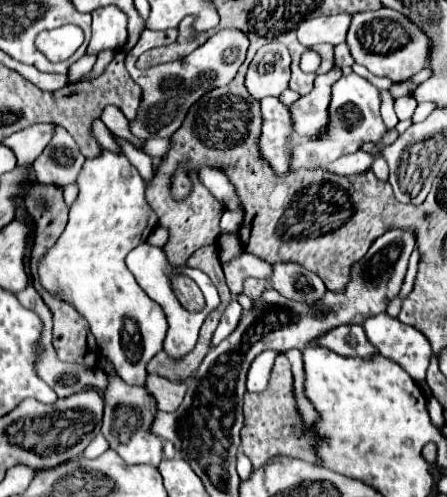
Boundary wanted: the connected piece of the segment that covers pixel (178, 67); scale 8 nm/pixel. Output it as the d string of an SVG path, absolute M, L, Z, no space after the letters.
M225 28L213 34L211 40L193 50L183 60L159 64L149 70L139 70L139 76L131 78L143 88L143 102L137 112L137 118L131 122L131 132L141 140L171 136L183 124L187 110L203 94L211 92L213 88L227 86L235 78L239 66L245 62L247 48L249 38L243 32L235 28Z

